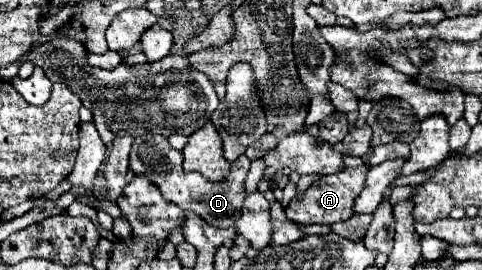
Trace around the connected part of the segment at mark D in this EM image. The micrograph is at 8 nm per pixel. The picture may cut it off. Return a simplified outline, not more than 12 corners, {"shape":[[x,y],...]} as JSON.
{"shape":[[162,135],[134,139],[130,169],[166,201],[226,229],[240,215],[250,159],[222,181],[184,173]]}

